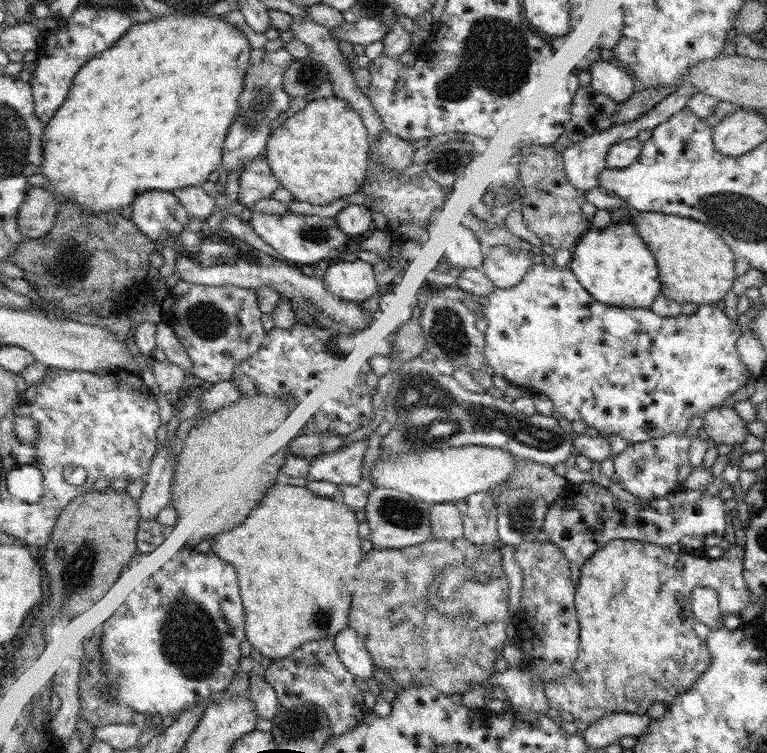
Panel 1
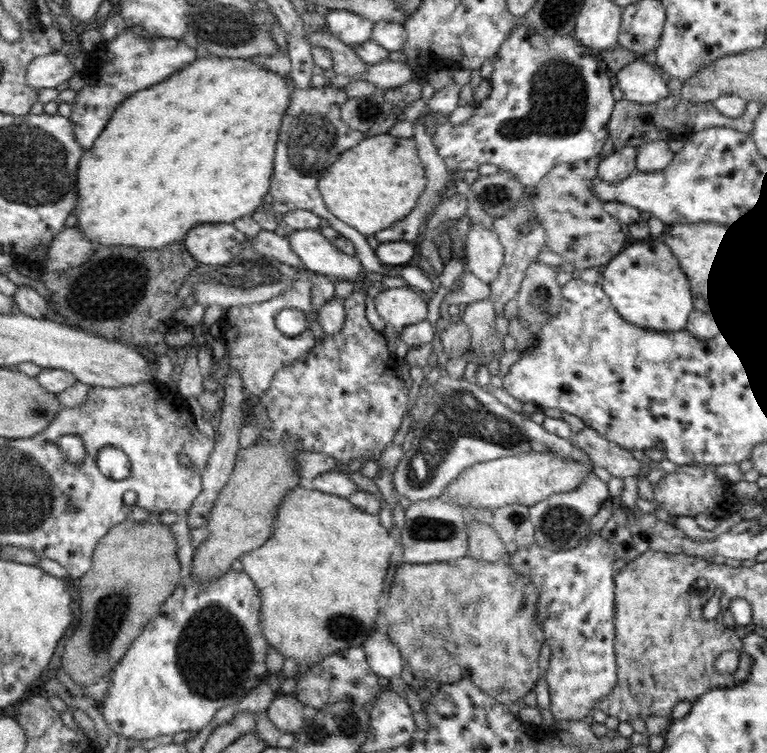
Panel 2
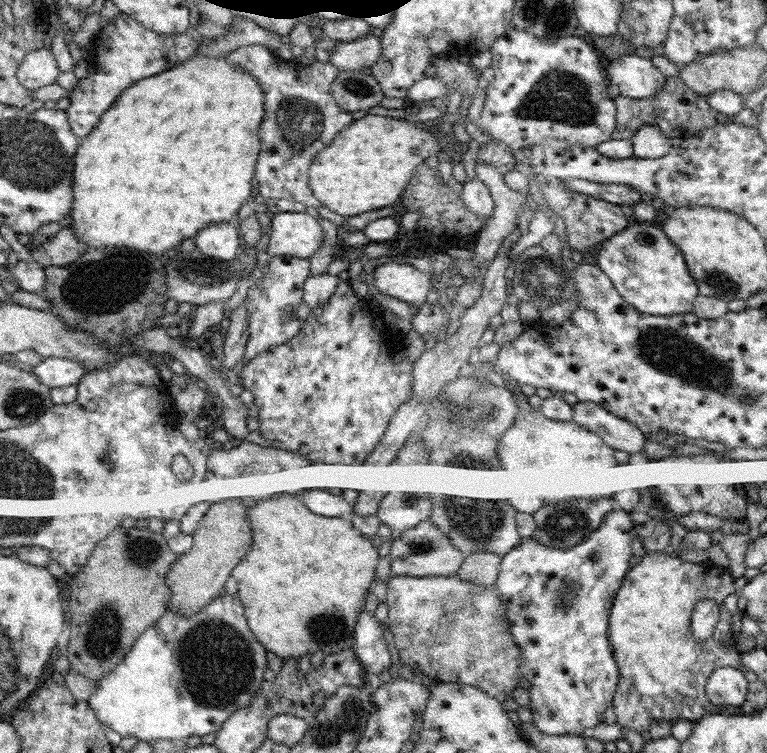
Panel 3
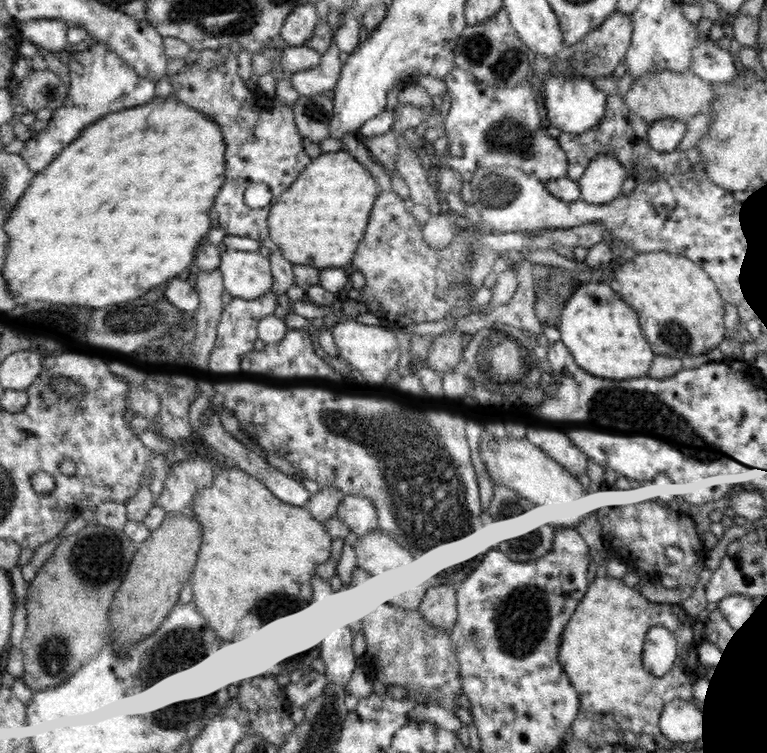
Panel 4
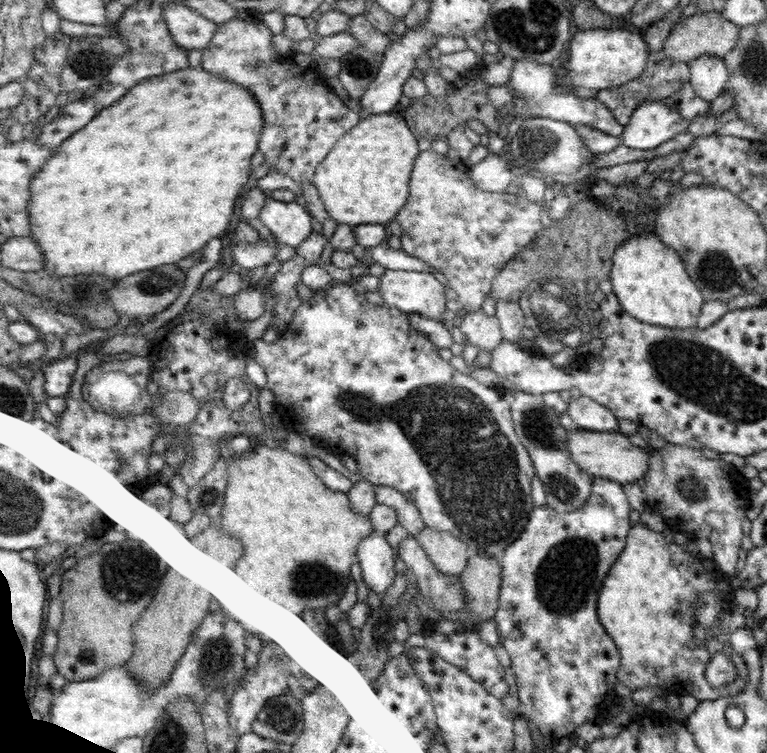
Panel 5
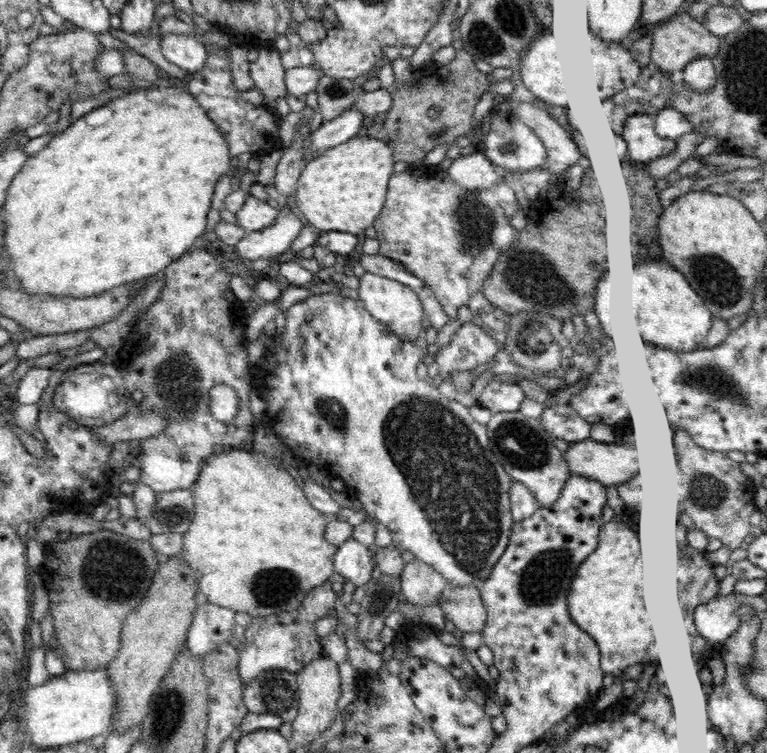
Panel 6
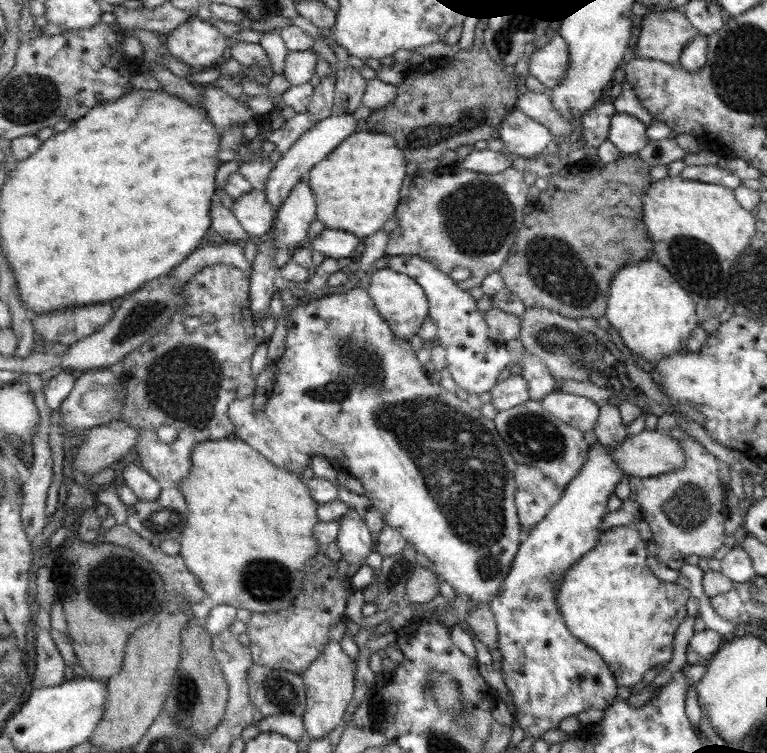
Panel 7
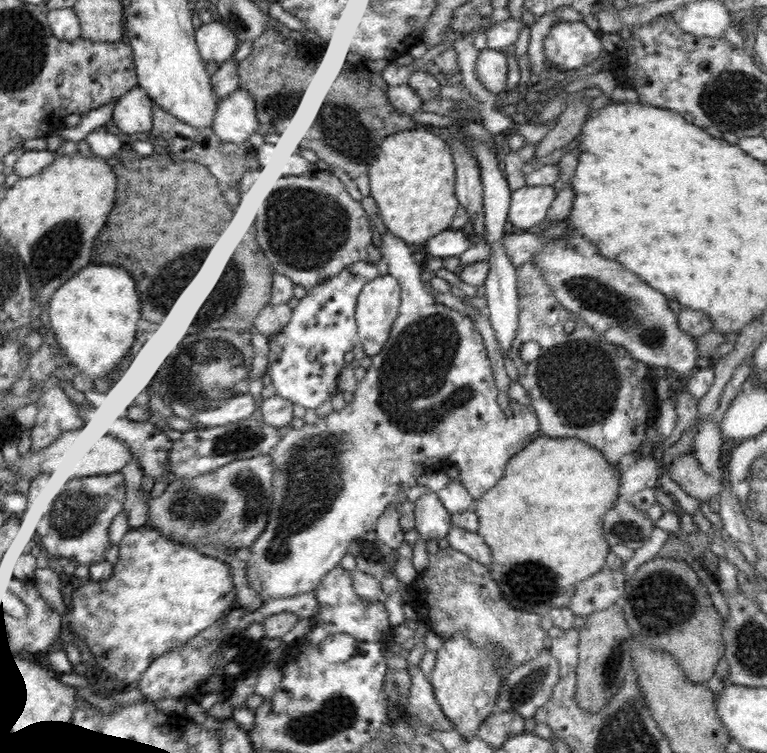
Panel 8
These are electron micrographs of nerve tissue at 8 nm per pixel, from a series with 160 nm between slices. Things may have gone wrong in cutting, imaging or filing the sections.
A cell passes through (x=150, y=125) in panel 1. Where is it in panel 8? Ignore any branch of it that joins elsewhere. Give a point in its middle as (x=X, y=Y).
(x=705, y=221)

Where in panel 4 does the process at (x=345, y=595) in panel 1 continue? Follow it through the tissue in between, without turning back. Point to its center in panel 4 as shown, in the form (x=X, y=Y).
(x=248, y=578)

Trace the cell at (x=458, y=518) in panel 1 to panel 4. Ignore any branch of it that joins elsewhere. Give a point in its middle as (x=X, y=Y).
(x=441, y=607)

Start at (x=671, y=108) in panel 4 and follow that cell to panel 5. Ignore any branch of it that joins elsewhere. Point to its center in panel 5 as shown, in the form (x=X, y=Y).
(x=703, y=33)

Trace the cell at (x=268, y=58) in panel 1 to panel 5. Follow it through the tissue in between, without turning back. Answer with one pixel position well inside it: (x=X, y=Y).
(x=303, y=120)

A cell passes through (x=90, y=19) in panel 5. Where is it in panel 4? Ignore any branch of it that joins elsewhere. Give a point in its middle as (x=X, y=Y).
(x=51, y=35)

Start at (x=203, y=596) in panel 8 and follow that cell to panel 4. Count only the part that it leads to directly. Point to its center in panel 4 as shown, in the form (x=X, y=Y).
(x=620, y=703)

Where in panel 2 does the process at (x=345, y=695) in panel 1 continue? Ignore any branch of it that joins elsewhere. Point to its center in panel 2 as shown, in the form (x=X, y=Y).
(x=345, y=676)

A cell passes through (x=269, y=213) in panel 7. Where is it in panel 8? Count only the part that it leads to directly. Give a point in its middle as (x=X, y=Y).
(x=527, y=207)

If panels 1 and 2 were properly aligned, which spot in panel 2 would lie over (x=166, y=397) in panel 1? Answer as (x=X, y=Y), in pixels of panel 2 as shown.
(x=217, y=418)

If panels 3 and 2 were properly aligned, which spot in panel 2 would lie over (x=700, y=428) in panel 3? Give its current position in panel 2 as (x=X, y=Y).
(x=689, y=447)

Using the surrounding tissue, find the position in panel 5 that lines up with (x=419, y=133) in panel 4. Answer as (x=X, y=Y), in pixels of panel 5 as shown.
(x=463, y=99)

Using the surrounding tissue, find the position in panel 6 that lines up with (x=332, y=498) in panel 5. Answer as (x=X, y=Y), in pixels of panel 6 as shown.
(x=321, y=518)

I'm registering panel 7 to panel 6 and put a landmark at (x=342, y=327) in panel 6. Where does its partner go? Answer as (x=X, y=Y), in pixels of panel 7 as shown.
(x=349, y=327)

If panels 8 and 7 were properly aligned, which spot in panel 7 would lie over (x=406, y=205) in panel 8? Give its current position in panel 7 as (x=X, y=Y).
(x=365, y=200)

